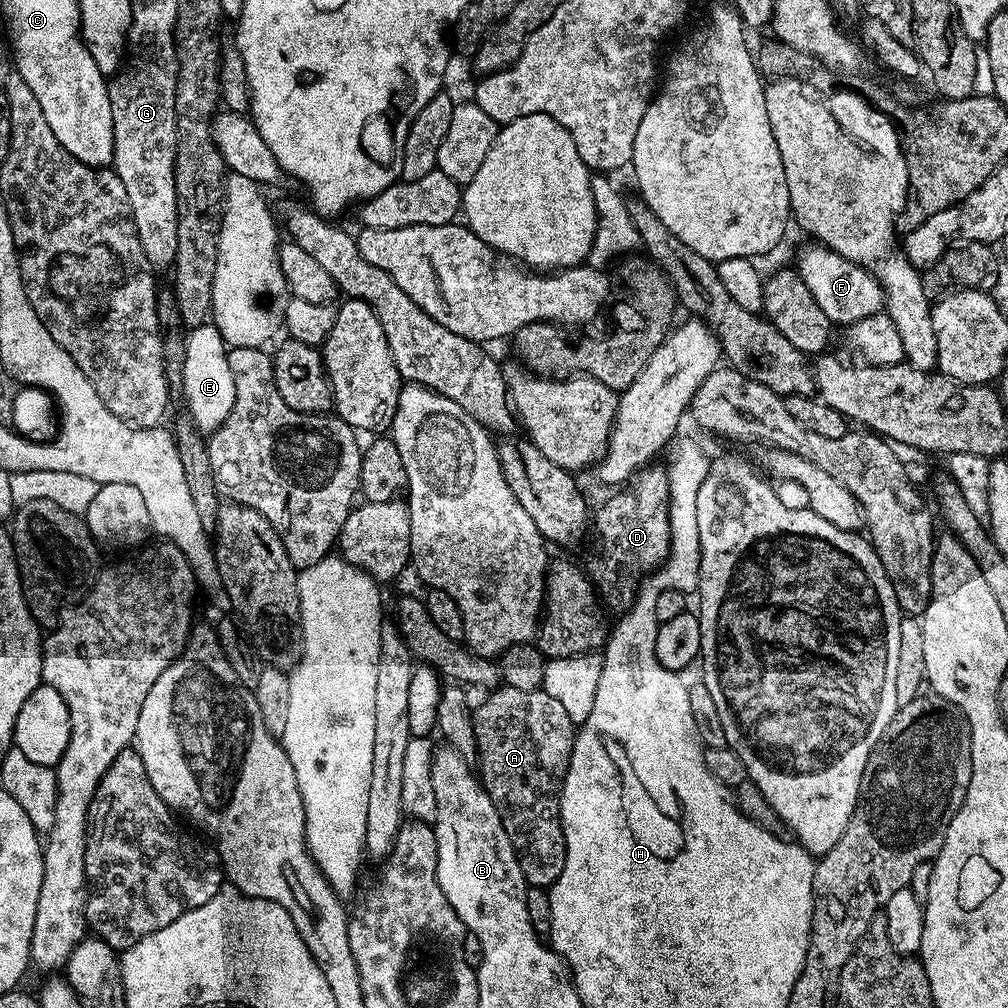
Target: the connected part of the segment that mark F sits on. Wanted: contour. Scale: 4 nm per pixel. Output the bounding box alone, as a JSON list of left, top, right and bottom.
[794,242,884,326]

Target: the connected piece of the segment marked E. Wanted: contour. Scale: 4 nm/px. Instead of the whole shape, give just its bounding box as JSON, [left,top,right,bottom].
[183,322,234,434]

